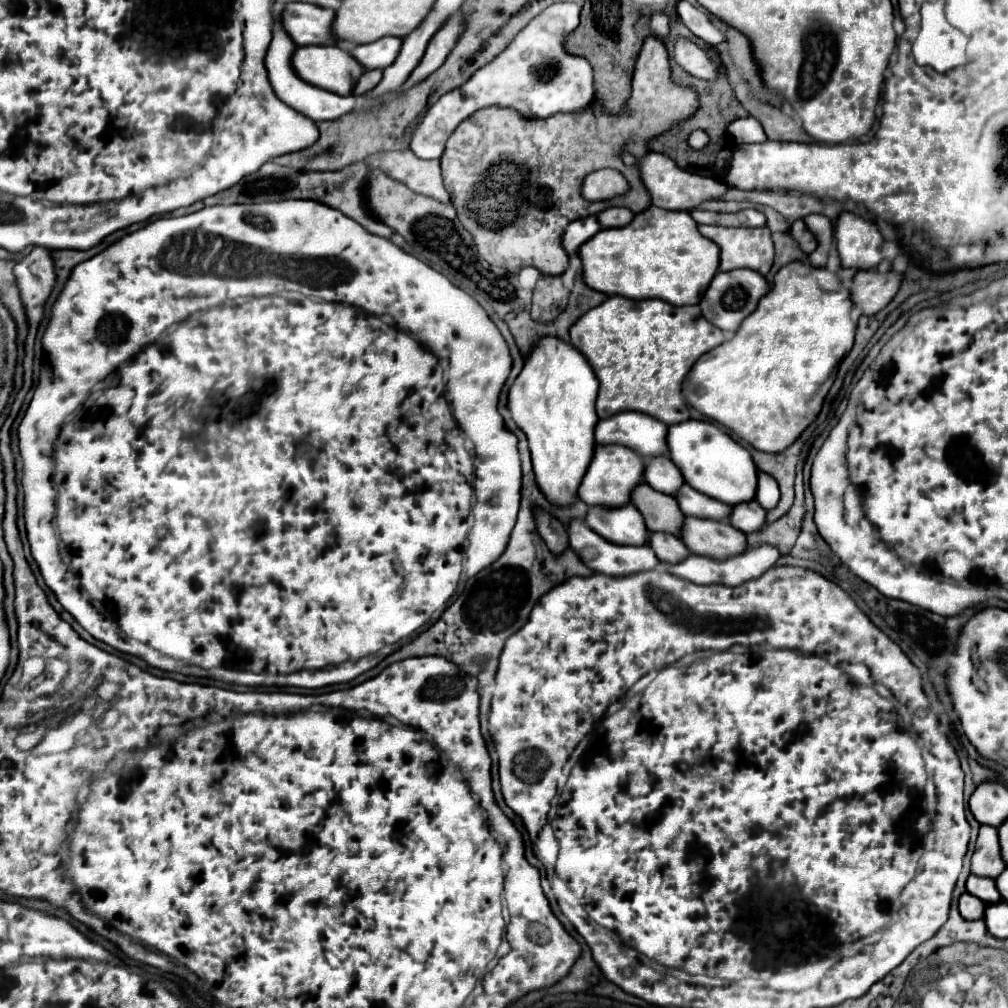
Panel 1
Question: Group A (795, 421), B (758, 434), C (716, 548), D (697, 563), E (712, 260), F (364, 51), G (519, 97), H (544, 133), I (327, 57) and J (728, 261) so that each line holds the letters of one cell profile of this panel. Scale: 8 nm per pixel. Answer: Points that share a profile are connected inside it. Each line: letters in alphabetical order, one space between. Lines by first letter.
A B
C
D
E
F
G
H
I
J

